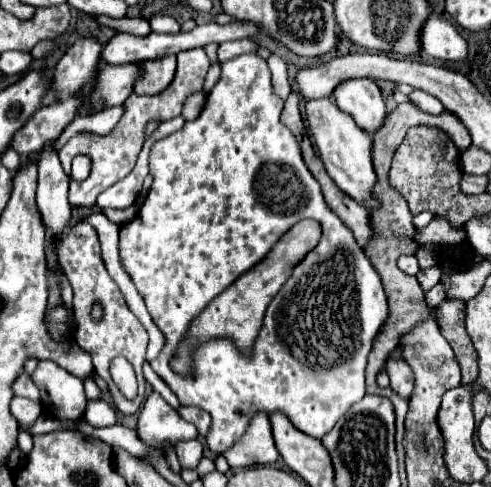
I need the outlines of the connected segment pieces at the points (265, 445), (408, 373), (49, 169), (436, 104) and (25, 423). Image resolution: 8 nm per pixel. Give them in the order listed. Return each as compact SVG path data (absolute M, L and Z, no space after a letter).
M256 412L244 436L232 448L228 448L228 452L222 452L222 456L228 460L232 470L276 462L278 450L274 446L268 416L264 412Z
M388 358L386 360L386 372L390 376L390 388L398 394L402 394L402 398L410 398L410 392L412 392L412 386L414 386L414 376L412 376L412 370L410 366L402 360L402 358Z
M50 140L40 150L38 160L38 192L36 202L42 214L44 226L50 234L62 234L64 226L70 222L70 204L68 204L68 176L58 158L58 150L54 148L56 140Z
M412 90L408 96L410 96L412 104L416 104L416 106L418 106L420 110L424 110L424 112L430 112L430 114L440 114L440 112L444 112L442 102L440 102L438 98L434 98L434 96L422 92L422 90Z
M16 396L10 402L10 412L12 412L12 416L18 420L18 424L22 428L30 428L38 420L38 416L42 414L42 406L40 404L32 404L32 400Z

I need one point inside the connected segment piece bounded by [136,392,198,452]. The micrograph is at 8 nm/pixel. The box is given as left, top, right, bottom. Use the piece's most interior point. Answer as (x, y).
(158, 424)

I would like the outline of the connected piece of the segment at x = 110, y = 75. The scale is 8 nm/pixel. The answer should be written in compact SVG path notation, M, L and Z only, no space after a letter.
M102 66L100 80L92 94L92 110L100 112L112 106L120 106L126 96L132 94L132 84L138 78L136 66Z

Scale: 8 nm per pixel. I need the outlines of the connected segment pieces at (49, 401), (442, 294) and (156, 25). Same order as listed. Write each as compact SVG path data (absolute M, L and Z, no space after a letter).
M40 360L38 368L32 374L32 380L38 386L42 402L50 414L70 420L82 418L88 404L82 379L72 376L56 362Z
M440 282L440 284L436 284L436 286L428 292L428 306L436 306L436 304L440 304L444 298L446 298L446 290L444 290L444 284Z
M154 16L150 18L150 26L152 26L152 32L160 32L160 34L178 34L180 32L180 24L172 16Z

